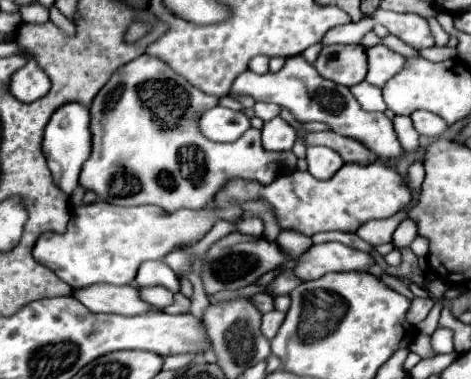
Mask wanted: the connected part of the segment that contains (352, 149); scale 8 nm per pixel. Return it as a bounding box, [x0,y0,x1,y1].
[305,131,375,163]

